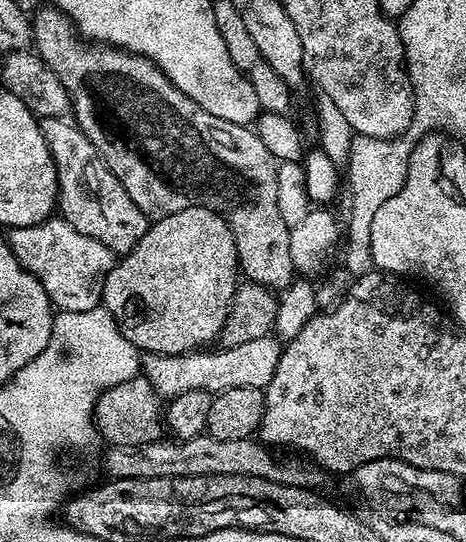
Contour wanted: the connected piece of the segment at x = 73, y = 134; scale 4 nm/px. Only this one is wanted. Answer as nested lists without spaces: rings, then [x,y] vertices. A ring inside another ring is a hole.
[[[66,118],[39,119],[39,128],[49,145],[59,178],[58,214],[73,225],[77,233],[85,233],[85,237],[101,241],[101,245],[110,251],[126,253],[133,250],[137,241],[145,237],[149,220],[137,205],[133,205],[133,197],[129,197],[129,193],[125,193],[125,185],[113,177],[93,143]]]

